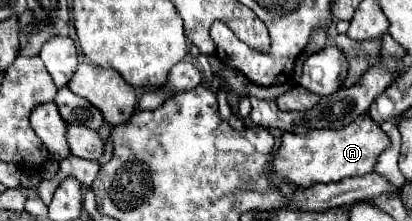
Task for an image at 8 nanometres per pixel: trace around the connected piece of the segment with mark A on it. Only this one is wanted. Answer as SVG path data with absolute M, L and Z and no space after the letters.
M368 115L354 119L342 129L314 129L304 135L284 133L282 145L272 159L272 173L298 189L308 189L318 183L334 183L346 177L372 173L378 155L390 145L388 135Z

